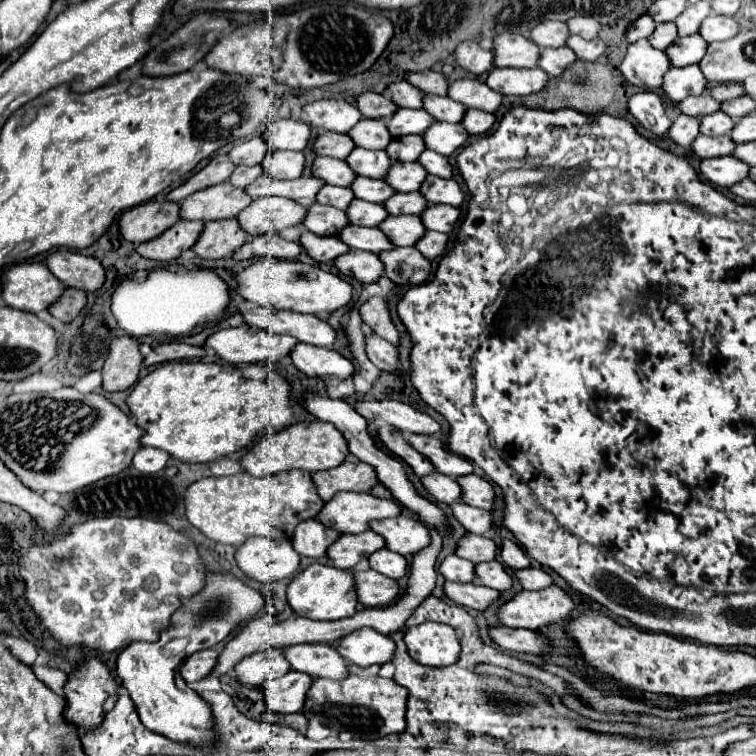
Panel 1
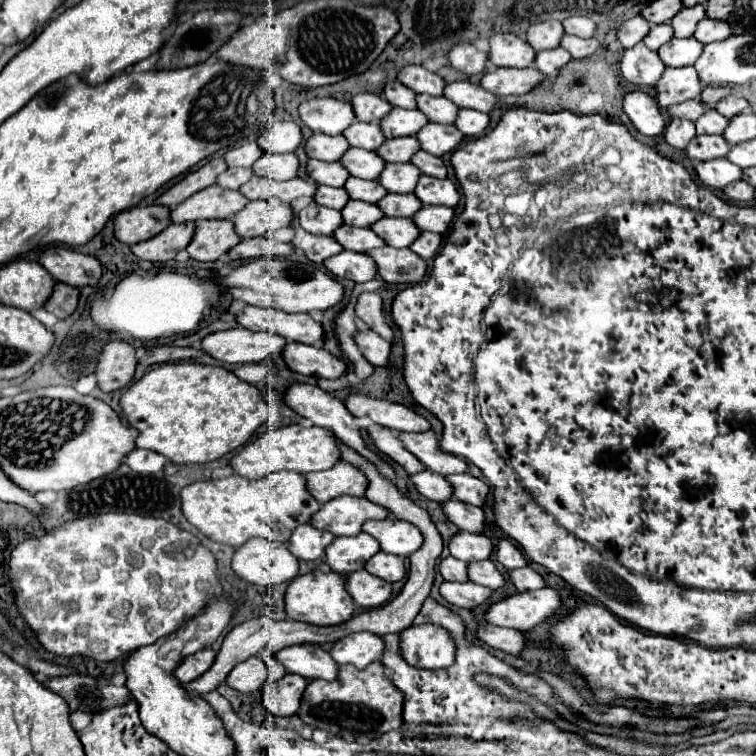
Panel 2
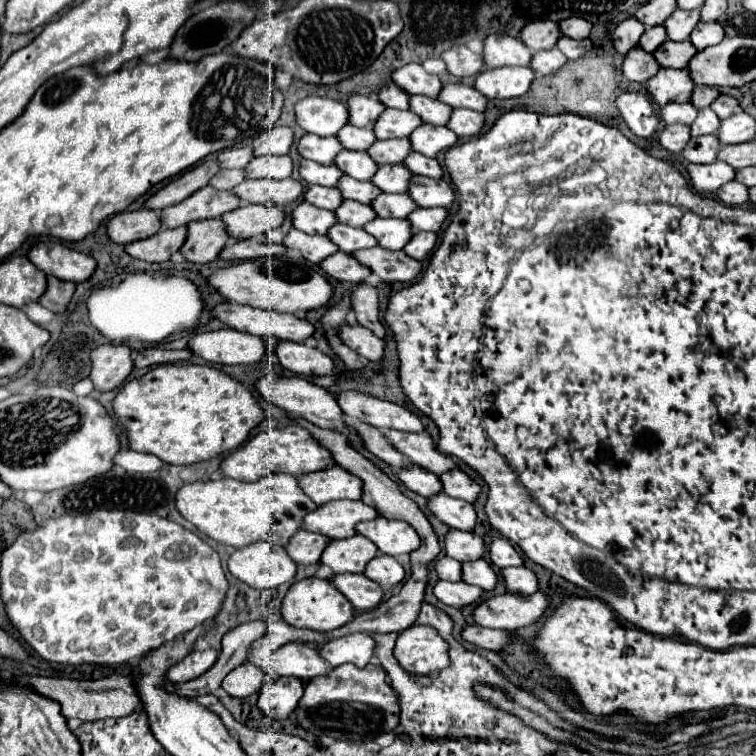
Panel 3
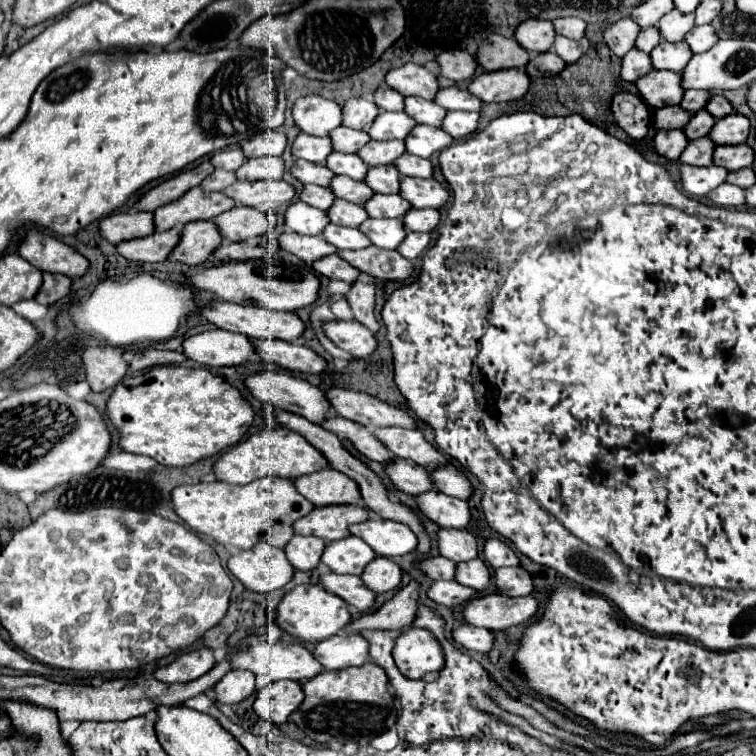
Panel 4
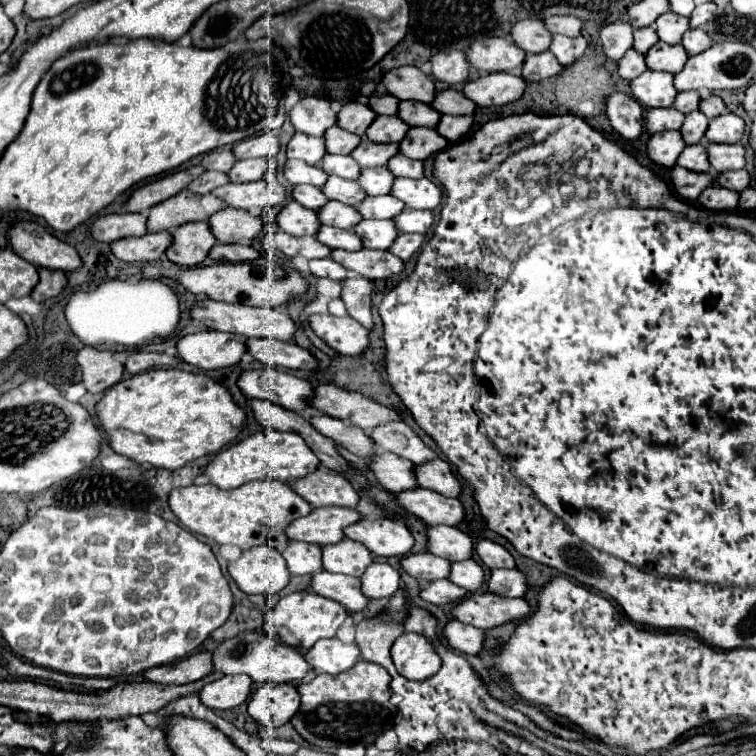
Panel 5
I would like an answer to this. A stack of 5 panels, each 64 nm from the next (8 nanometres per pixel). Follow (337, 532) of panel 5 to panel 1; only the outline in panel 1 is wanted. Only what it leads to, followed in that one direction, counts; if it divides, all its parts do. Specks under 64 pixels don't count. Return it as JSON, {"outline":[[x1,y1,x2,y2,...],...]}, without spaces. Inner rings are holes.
{"outline":[[340,492,318,512,316,520,340,534,360,534,376,518,394,518,400,508,392,500,374,500,368,492]]}

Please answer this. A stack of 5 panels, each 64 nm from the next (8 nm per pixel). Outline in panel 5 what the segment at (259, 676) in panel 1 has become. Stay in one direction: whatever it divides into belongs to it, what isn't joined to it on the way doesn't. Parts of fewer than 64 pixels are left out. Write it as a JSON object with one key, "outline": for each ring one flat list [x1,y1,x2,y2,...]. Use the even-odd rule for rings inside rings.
{"outline":[[222,676,220,680,206,684,198,696,210,710,228,710,246,702,250,688,252,680,248,680,248,676]]}

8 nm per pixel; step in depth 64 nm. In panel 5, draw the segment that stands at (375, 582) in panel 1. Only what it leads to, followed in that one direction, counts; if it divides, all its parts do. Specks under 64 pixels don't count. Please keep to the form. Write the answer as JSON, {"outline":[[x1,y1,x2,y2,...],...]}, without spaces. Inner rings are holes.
{"outline":[[316,572,310,582,310,592,336,600,350,612,360,612,368,606,364,600,364,594,360,592,360,580,352,576,340,576,340,574,330,574,330,572]]}

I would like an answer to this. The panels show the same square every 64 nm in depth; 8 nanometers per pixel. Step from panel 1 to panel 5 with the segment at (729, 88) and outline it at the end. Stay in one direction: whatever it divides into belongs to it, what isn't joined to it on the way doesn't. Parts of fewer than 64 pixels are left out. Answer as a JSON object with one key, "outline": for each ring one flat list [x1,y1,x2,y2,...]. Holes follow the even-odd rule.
{"outline":[[680,92,674,100,674,108,680,110,682,114,688,114,692,110,698,110,698,102,700,102,698,92]]}

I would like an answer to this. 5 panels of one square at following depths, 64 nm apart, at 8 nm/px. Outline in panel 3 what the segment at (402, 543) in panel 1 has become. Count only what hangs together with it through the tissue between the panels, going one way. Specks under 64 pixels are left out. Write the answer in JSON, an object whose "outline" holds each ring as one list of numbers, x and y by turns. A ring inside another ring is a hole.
{"outline":[[382,516,356,524,356,532,372,540,376,548,388,556,410,554,420,546,420,536,412,526,400,520,386,520]]}

